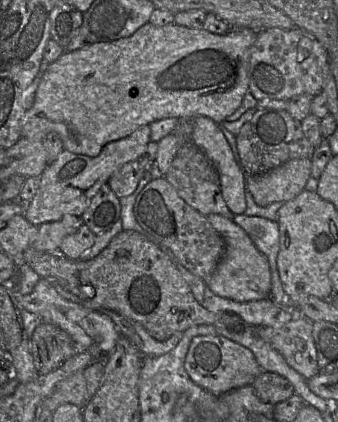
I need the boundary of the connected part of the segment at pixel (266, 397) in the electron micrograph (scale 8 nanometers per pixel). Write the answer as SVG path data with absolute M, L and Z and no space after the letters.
M263 371L253 382L253 387L262 402L273 406L295 394L294 387L288 379L269 371Z

